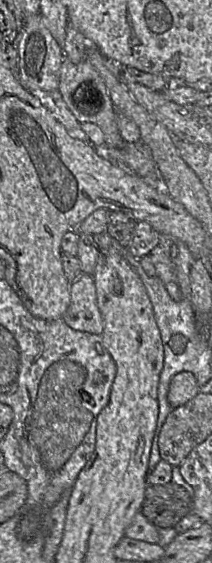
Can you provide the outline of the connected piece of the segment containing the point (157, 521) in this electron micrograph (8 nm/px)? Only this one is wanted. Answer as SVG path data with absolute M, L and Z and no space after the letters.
M175 483L147 485L140 512L156 528L174 528L185 516L191 514L193 500L187 490Z

